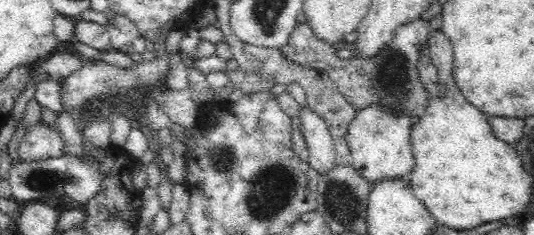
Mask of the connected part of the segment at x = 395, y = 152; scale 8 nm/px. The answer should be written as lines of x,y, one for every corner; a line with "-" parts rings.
378,103
360,109
346,134
350,152
347,161
351,168
371,185
377,181
405,179
414,167
410,143
412,125
413,119
407,113
394,113

